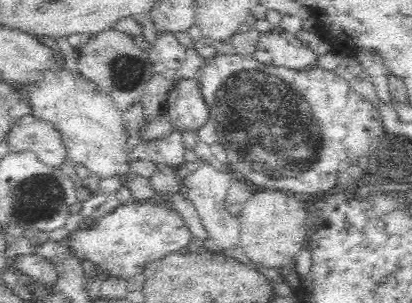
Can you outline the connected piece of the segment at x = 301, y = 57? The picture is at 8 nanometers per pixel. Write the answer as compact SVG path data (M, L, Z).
M281 26L259 35L255 51L249 56L262 65L284 67L292 71L311 71L320 62L308 44Z

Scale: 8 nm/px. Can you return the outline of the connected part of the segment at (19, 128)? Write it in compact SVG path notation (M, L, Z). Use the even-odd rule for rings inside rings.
M32 113L19 118L6 137L9 152L30 151L42 164L50 168L59 168L68 162L68 153L61 132L47 120Z

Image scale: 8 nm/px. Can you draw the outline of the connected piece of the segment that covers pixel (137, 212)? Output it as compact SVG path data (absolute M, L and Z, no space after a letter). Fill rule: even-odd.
M130 200L111 213L98 217L91 229L76 231L71 243L80 259L85 257L95 262L106 262L106 267L112 275L129 279L133 275L143 273L150 260L161 259L168 253L188 247L192 237L186 221L172 205Z

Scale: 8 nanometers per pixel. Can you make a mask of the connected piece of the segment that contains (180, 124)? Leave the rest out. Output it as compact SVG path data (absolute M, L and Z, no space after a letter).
M180 80L174 85L168 94L166 117L175 130L198 134L210 118L209 106L201 95L200 80Z

